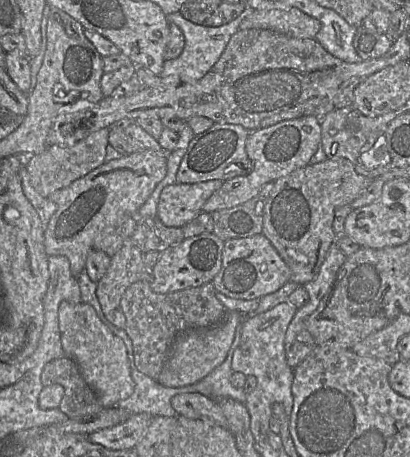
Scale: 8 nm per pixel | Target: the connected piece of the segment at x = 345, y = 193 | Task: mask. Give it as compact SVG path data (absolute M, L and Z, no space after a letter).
M337 158L309 164L274 182L265 206L262 234L272 243L289 267L292 282L303 286L316 278L330 247L337 239L333 230L336 210L343 206L350 206L372 181L373 179L358 174L348 159Z

